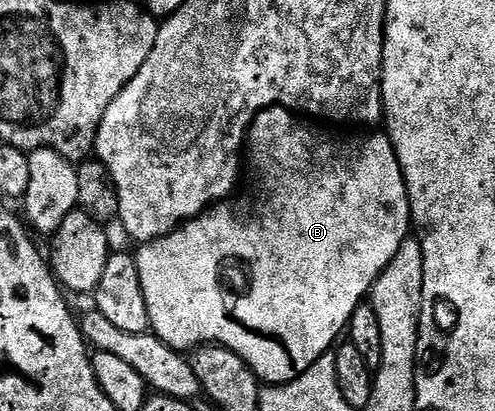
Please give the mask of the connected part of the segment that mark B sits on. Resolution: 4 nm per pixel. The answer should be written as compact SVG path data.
M269 106L268 108L261 110L258 115L254 117L254 123L250 126L250 133L246 135L244 150L244 158L248 163L248 166L250 162L250 182L254 185L254 191L252 191L247 198L235 197L233 200L215 202L214 205L211 206L210 209L204 211L203 214L197 214L194 218L185 219L178 229L171 230L170 233L163 236L163 238L154 238L150 242L141 243L141 245L137 247L136 257L138 260L138 267L140 268L140 284L144 288L144 300L148 304L150 330L158 335L161 342L166 342L170 347L179 352L190 352L195 348L201 348L207 344L227 346L232 352L239 354L245 362L254 369L254 373L258 375L263 383L277 384L296 380L298 376L306 372L308 368L311 368L312 364L316 364L322 356L330 352L335 343L343 337L344 331L349 327L350 321L352 320L352 312L356 312L356 308L367 301L370 290L374 286L374 282L384 272L384 268L388 268L388 264L392 264L392 256L396 256L396 252L400 252L400 244L404 244L404 240L411 233L410 197L406 191L404 172L400 168L400 160L396 156L396 148L394 147L389 134L385 132L379 132L379 134L370 134L374 132L358 132L362 134L329 134L324 127L317 126L317 124L322 125L317 121L311 120L309 117L303 116L301 113L291 110L288 106Z

